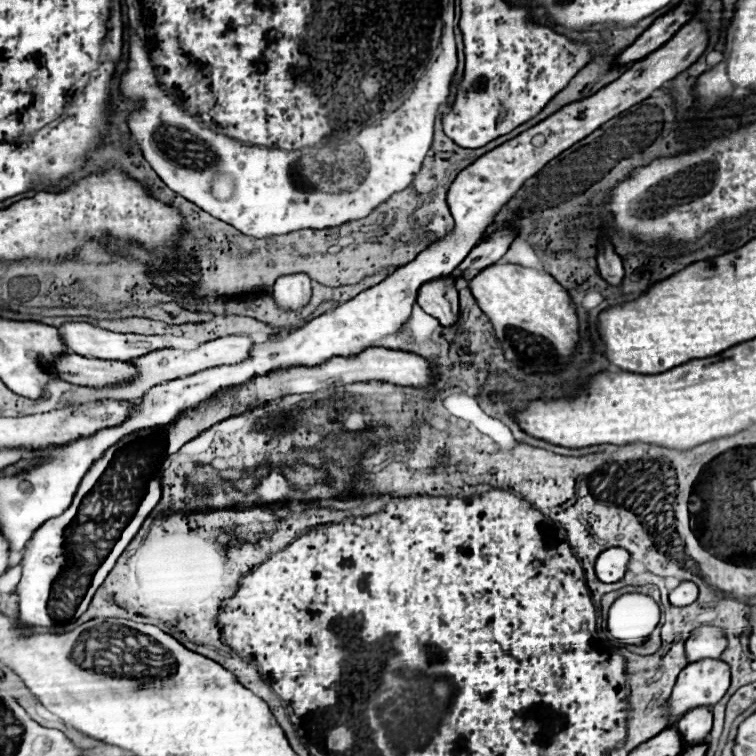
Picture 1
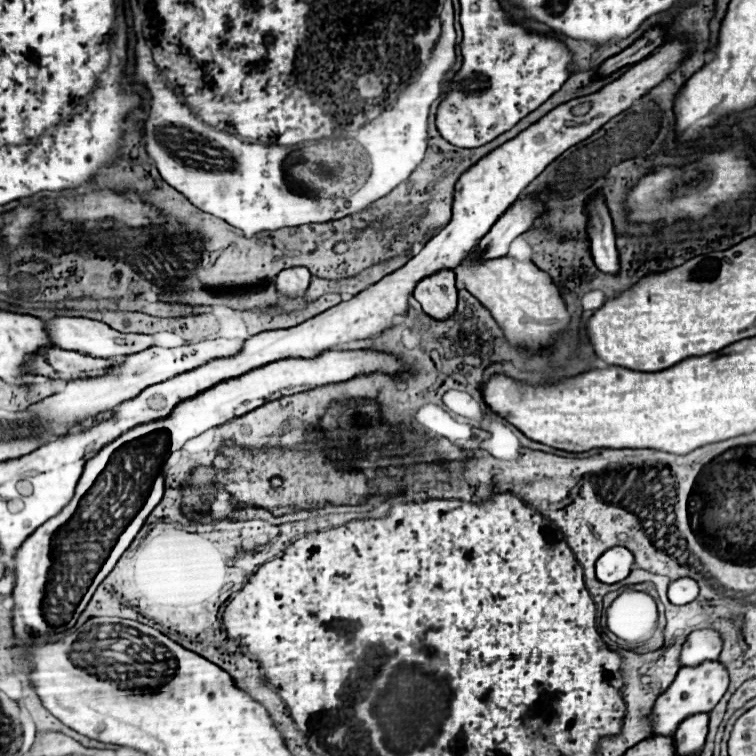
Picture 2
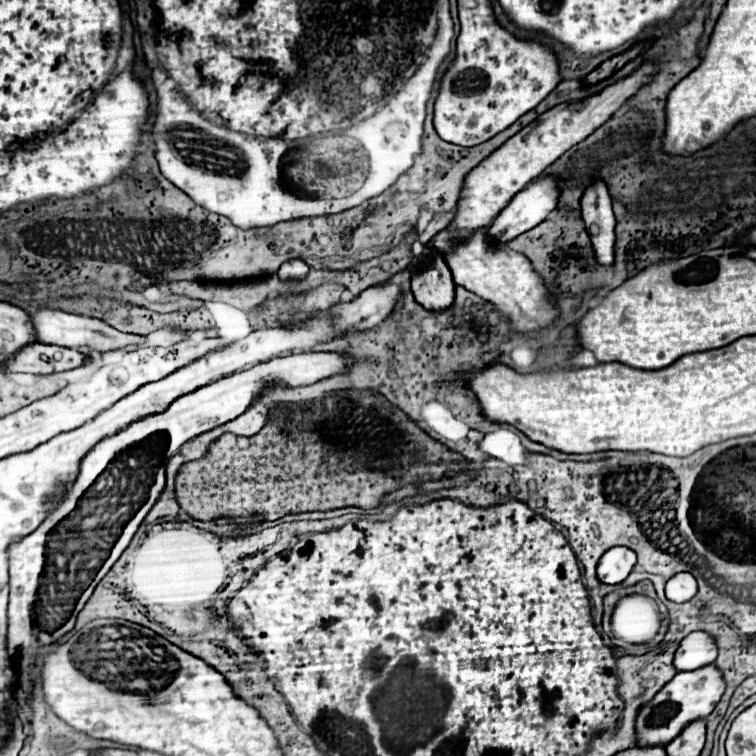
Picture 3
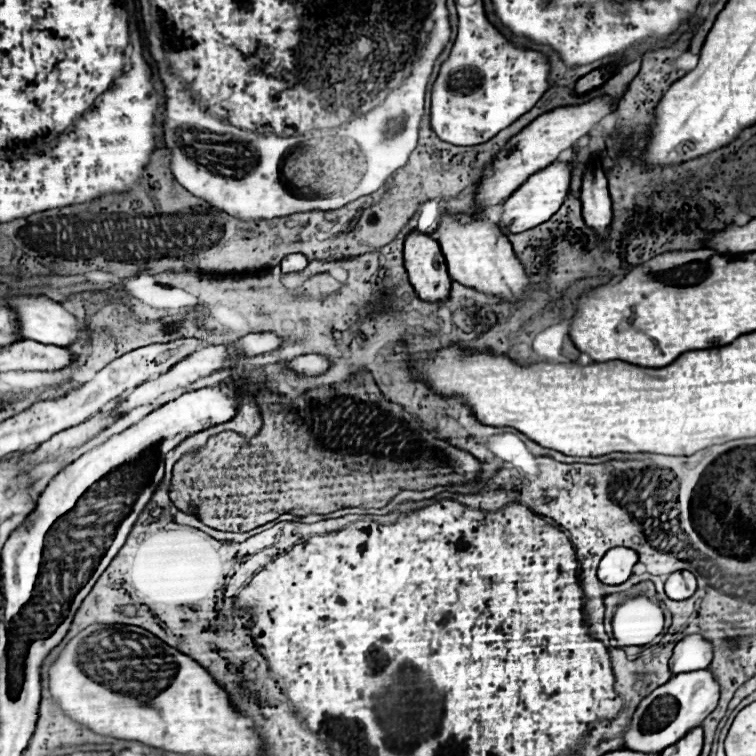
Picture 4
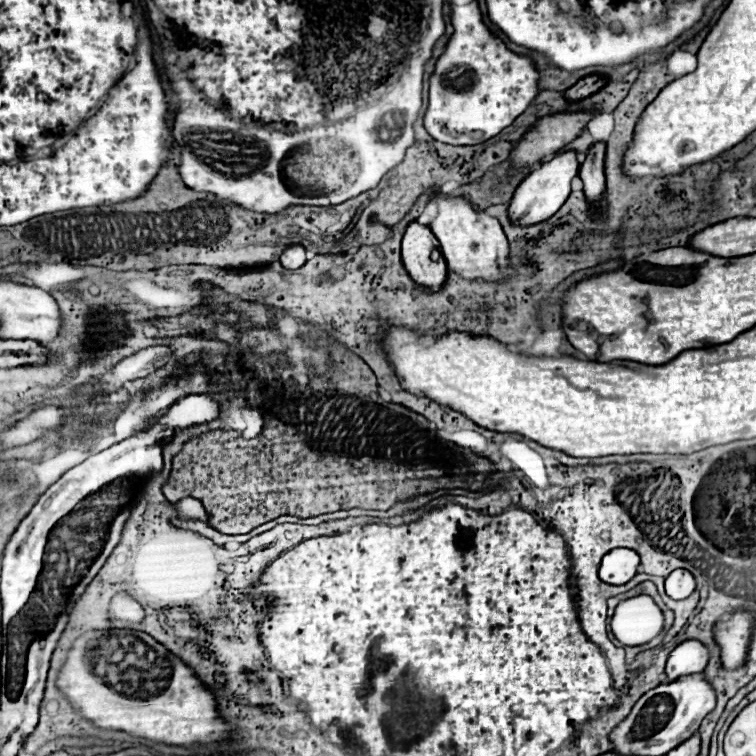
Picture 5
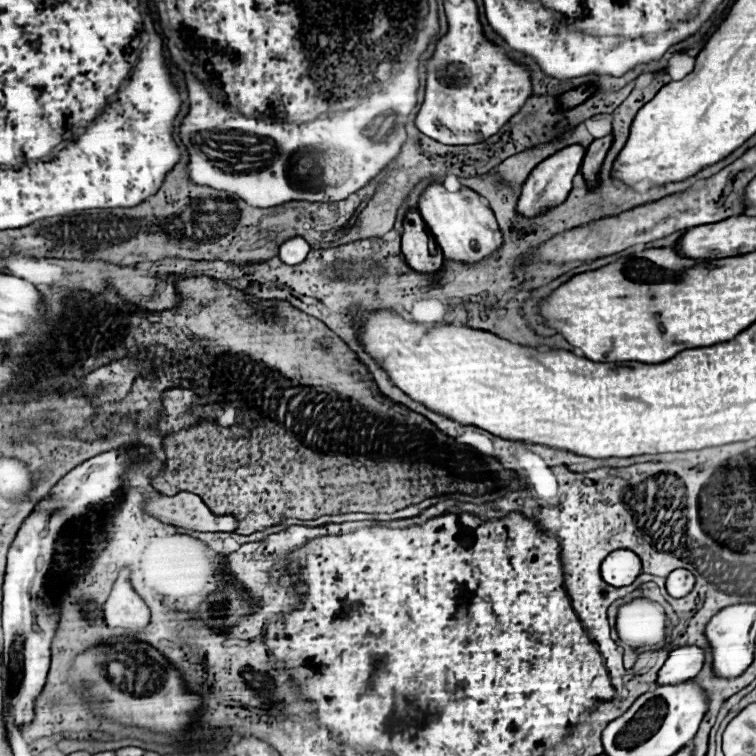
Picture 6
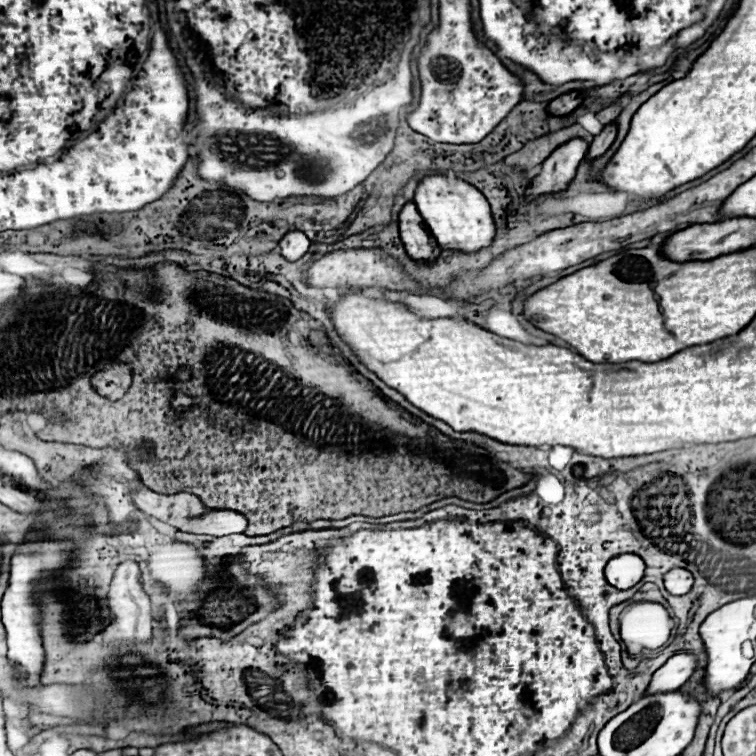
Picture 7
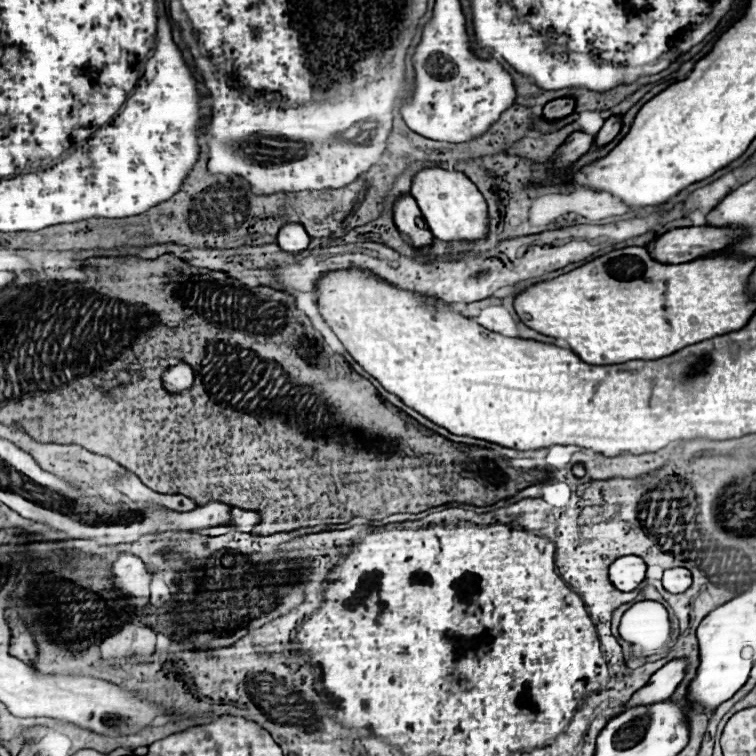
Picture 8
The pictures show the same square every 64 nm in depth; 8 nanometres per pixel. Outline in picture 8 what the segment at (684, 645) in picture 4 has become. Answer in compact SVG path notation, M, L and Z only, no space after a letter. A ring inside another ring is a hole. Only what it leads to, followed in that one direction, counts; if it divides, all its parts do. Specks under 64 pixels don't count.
M672 660L666 666L662 666L658 672L652 674L650 682L644 688L640 688L640 692L632 694L632 698L624 704L622 712L626 712L628 708L638 708L644 704L656 704L660 700L668 700L674 694L676 686L682 682L684 670L686 670L684 660Z

